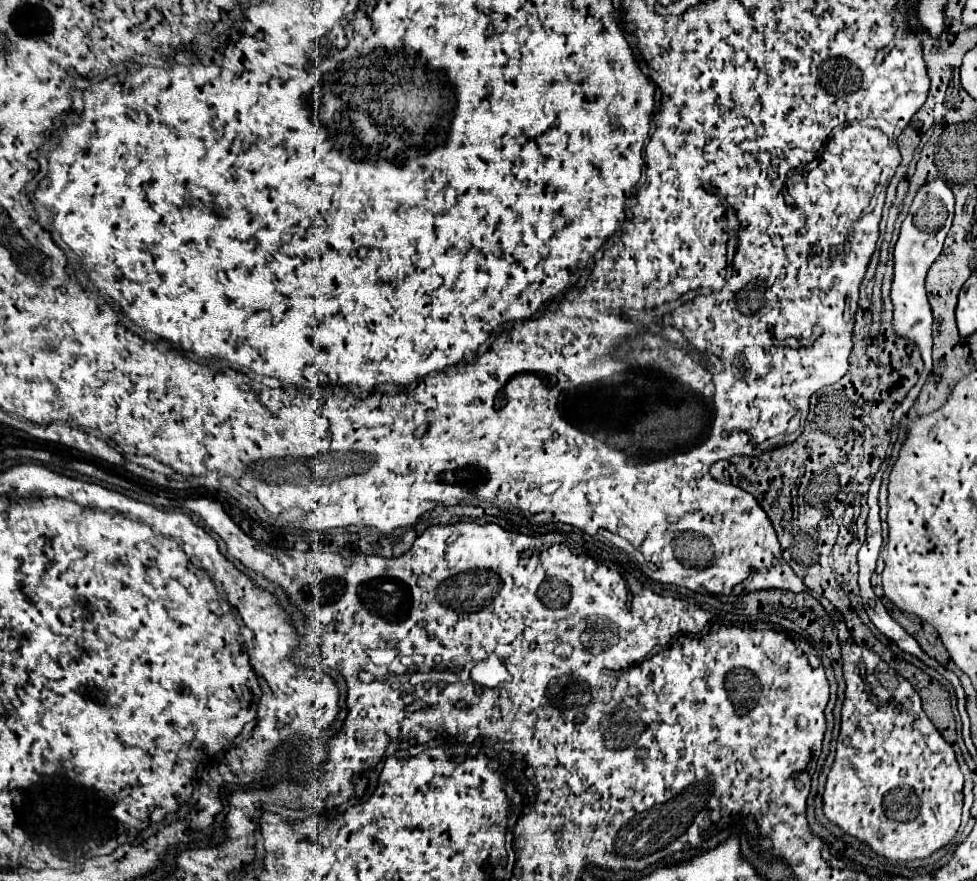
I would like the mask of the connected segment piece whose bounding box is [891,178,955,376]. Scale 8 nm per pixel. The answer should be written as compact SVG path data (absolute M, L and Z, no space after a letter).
M937 178L927 182L919 188L907 218L901 224L899 240L895 244L895 258L893 258L893 284L891 284L891 302L893 302L893 332L899 338L905 338L917 346L921 358L925 362L925 376L931 370L931 324L933 314L925 294L925 276L931 264L943 250L943 240L951 228L953 220L953 194L945 180Z

